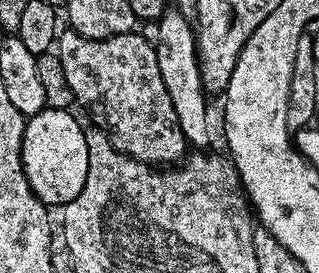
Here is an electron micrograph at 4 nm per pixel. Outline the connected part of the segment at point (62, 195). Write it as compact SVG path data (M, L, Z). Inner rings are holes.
M48 108L29 117L24 130L22 143L22 165L24 174L28 178L28 186L39 196L42 203L47 206L61 206L72 202L84 190L84 182L88 178L88 147L85 141L86 128L76 117L73 111L64 108Z

